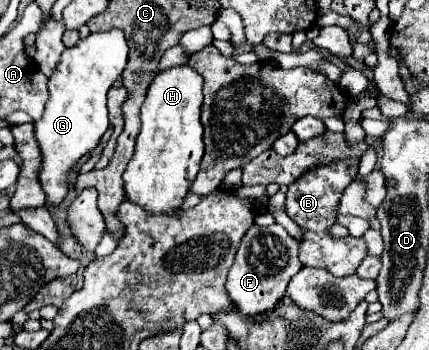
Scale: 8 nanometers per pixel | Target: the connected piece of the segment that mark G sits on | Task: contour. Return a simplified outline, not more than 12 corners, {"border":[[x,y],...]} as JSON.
{"border":[[122,30],[62,52],[34,124],[46,208],[108,128]]}

